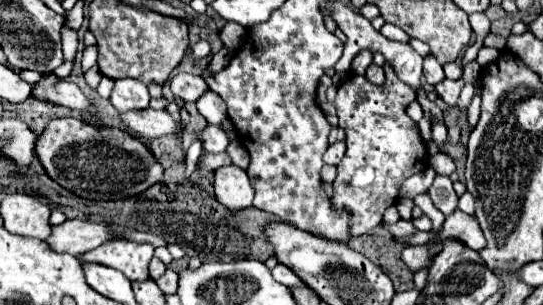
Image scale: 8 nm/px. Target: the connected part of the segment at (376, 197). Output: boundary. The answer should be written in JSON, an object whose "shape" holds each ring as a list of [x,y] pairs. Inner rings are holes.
{"shape":[[[389,63],[383,65],[385,69],[385,83],[383,85],[373,85],[369,83],[365,77],[351,73],[341,87],[337,89],[337,97],[335,97],[335,107],[337,107],[337,115],[339,115],[339,127],[345,131],[345,143],[347,143],[347,153],[341,159],[341,163],[337,165],[337,177],[333,181],[333,207],[341,209],[341,211],[349,211],[349,235],[351,237],[359,237],[363,233],[373,231],[377,225],[381,225],[383,221],[383,213],[389,205],[393,205],[397,201],[397,193],[401,183],[419,173],[425,167],[425,143],[417,133],[417,123],[405,113],[405,107],[415,99],[415,91],[407,85],[401,83],[401,79],[397,79],[397,75],[393,75],[393,67],[389,67]]]}

